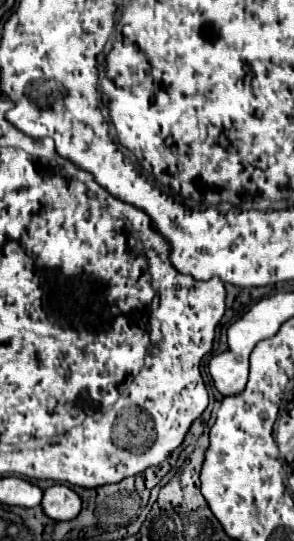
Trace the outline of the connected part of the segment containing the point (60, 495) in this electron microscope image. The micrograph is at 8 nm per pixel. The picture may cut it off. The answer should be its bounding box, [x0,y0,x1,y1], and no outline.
[44,484,82,520]

